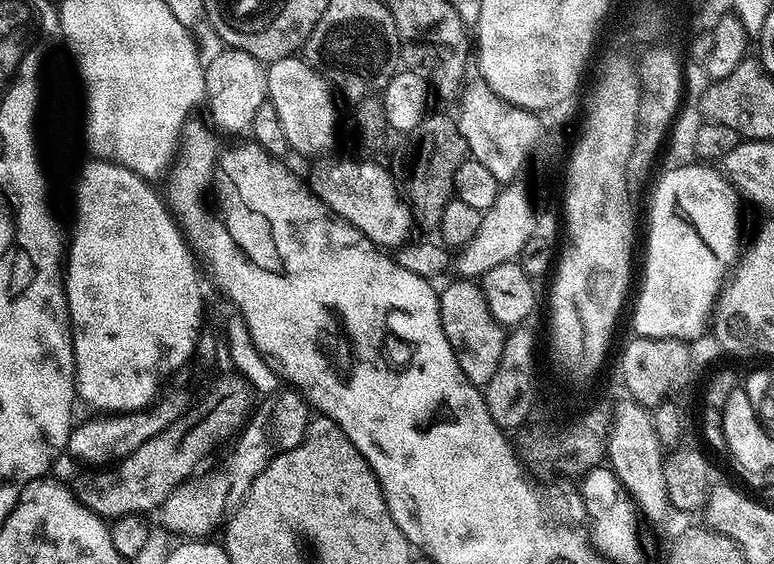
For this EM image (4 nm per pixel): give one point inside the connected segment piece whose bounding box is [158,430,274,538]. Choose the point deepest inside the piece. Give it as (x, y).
(195, 507)

